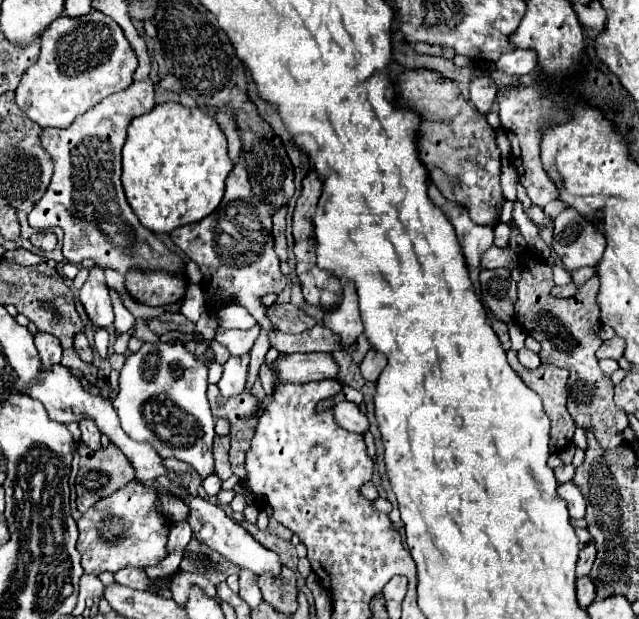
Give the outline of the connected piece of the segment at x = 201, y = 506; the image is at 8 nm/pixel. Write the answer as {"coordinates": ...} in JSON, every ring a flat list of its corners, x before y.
{"coordinates":[[188,496,184,502,190,506,188,524,192,526,194,536,196,536,202,544,206,544,208,548,216,550,218,554,222,554,226,560,230,560,230,562,236,564,238,568,246,568,246,570,254,572,256,576,260,576,260,574,270,574,272,578,278,578,278,576,280,576,280,570,282,570,280,556,278,556,276,552,264,548,260,542,256,542,256,540,252,538,252,534,246,532,236,520,228,518,220,506,210,504,208,500,204,500,204,498,200,498,200,496]]}

